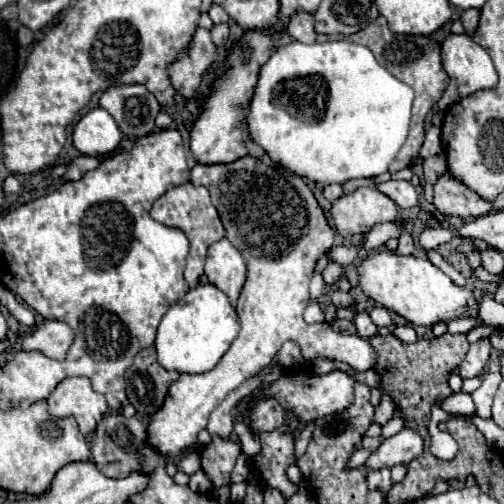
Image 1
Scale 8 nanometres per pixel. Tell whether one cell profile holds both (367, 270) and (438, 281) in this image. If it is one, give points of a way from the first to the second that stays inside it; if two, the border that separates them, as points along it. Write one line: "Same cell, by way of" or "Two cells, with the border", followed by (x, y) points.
Same cell, by way of (402, 282), (417, 286)

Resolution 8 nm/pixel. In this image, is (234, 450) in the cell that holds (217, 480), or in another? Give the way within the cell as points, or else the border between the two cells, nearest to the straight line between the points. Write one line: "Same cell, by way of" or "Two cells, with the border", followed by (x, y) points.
Same cell, by way of (215, 466), (224, 463)

